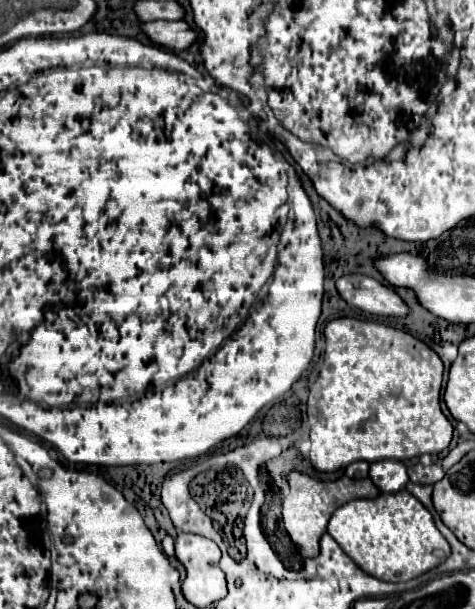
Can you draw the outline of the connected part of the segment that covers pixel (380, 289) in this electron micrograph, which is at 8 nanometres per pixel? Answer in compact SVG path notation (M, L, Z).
M343 275L337 281L339 295L361 311L367 311L377 317L407 317L409 307L389 285L379 283L367 275Z

